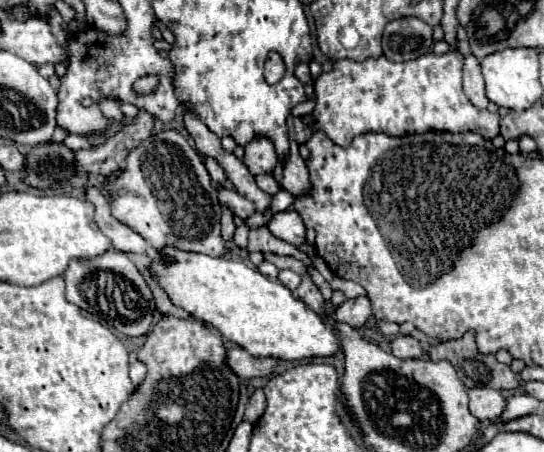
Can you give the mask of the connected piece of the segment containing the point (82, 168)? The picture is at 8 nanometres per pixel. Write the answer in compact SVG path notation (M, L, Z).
M138 110L138 116L132 122L124 124L104 144L74 152L76 176L82 176L82 172L100 176L118 174L124 168L124 158L128 156L128 152L134 146L138 146L140 140L148 138L152 130L154 130L154 116L146 110Z

